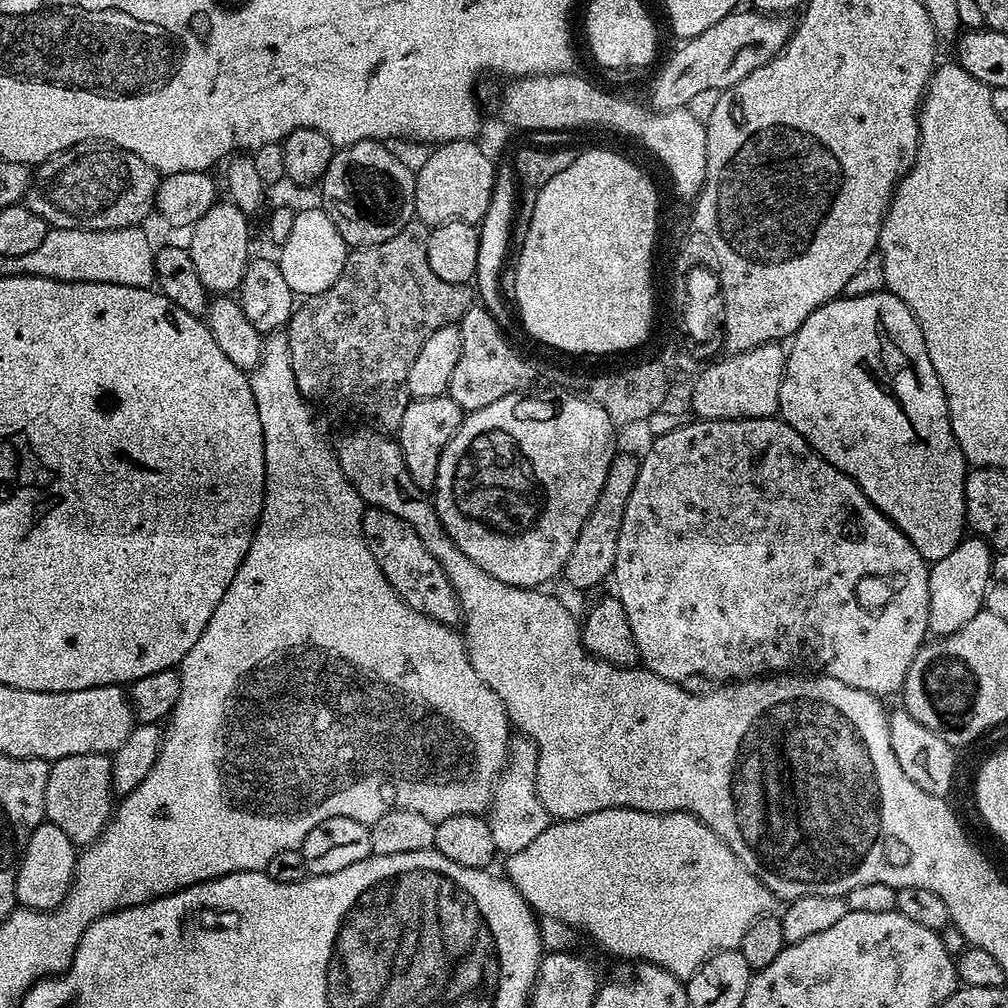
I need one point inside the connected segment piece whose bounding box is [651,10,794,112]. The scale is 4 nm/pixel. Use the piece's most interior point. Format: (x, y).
(718, 58)

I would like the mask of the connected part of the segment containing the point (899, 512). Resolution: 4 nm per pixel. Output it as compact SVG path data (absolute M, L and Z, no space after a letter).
M887 290L875 292L874 294L862 294L861 296L841 295L839 298L831 300L830 303L824 304L791 337L790 347L786 352L784 361L784 377L782 378L782 390L780 391L780 410L779 419L785 420L814 451L830 466L842 470L855 482L870 498L870 502L880 513L888 516L896 524L896 529L910 540L914 550L922 554L926 562L941 560L958 546L960 541L966 536L966 517L964 514L964 477L966 475L966 461L958 442L954 438L954 430L950 422L948 413L948 403L946 394L942 390L942 382L938 382L938 374L934 370L934 362L930 362L930 354L926 354L926 338L922 338L922 330L906 302L898 298L892 292Z

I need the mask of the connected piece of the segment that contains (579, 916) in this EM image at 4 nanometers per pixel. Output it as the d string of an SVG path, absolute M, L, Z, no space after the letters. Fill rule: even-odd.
M607 808L598 810L594 814L586 814L577 820L552 822L530 846L507 857L503 862L505 862L505 870L508 871L505 872L506 879L515 886L518 894L522 894L524 901L532 907L533 913L541 917L557 919L558 922L567 924L573 930L589 932L606 951L613 952L614 955L621 956L624 960L632 960L628 962L640 961L656 964L671 976L676 976L683 981L687 981L690 976L694 975L716 952L739 949L742 937L746 934L746 930L750 930L755 920L763 916L779 916L782 911L780 897L762 886L742 866L742 862L734 858L734 854L722 842L722 838L718 838L718 834L714 834L696 816L691 816L688 812L639 812L633 808Z

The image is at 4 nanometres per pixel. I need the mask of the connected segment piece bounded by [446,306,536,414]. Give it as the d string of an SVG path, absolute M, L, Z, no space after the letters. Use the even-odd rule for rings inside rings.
M483 306L468 308L463 318L459 320L458 327L462 334L462 354L458 354L458 366L454 366L454 374L450 374L446 395L454 402L458 402L458 406L465 414L482 410L482 406L490 406L493 402L498 402L498 398L506 398L515 392L524 394L531 389L528 387L536 376L535 370L512 349L511 342L504 337L505 329L495 322Z

